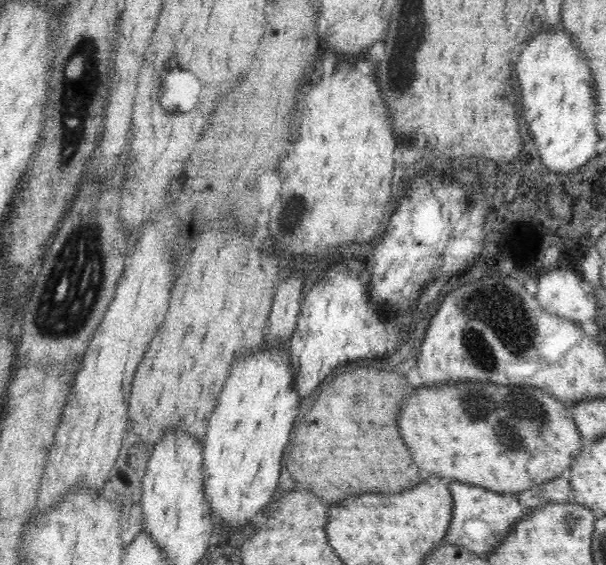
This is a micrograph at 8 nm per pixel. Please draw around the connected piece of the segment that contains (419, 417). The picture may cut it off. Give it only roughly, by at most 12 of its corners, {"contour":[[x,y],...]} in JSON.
{"contour":[[528,385],[422,387],[420,469],[501,494],[569,471],[567,406]]}

